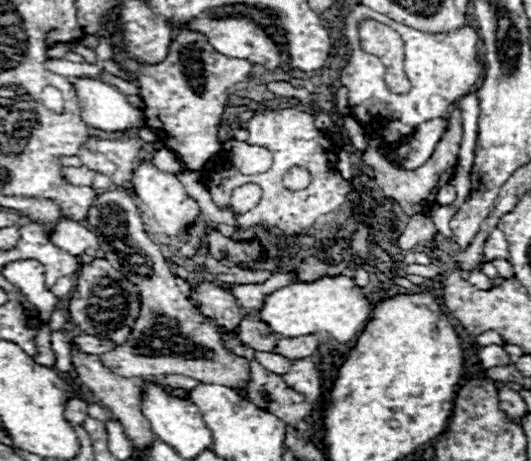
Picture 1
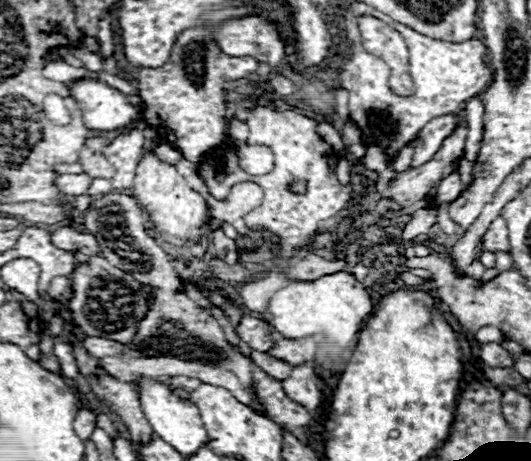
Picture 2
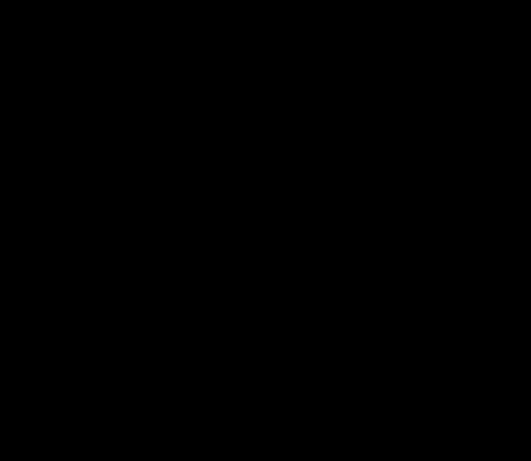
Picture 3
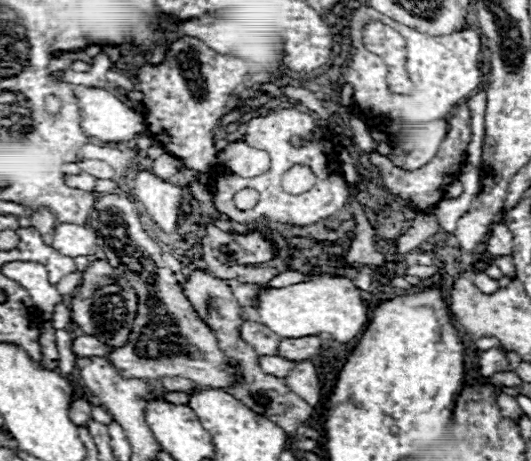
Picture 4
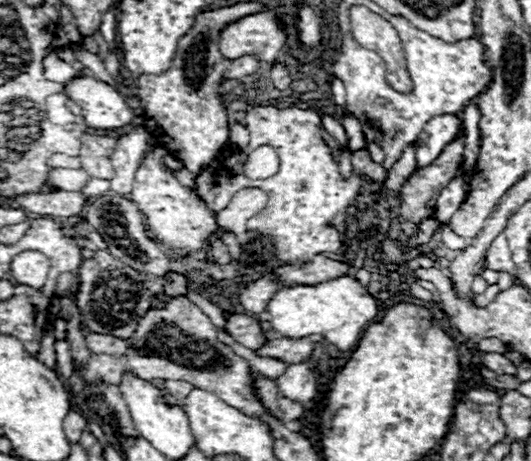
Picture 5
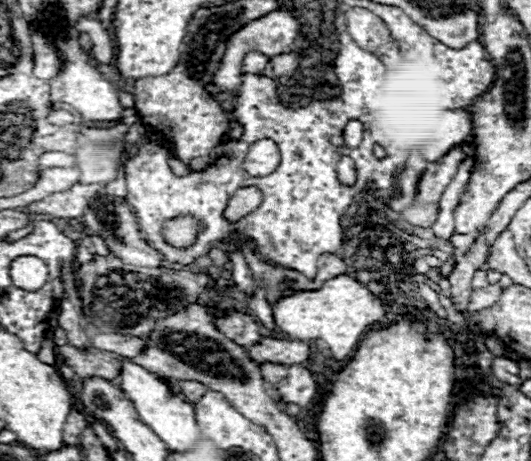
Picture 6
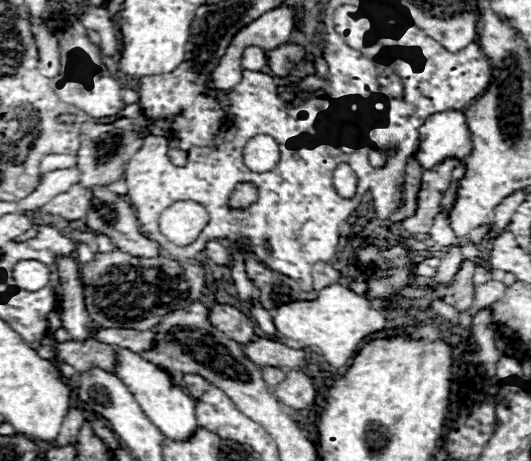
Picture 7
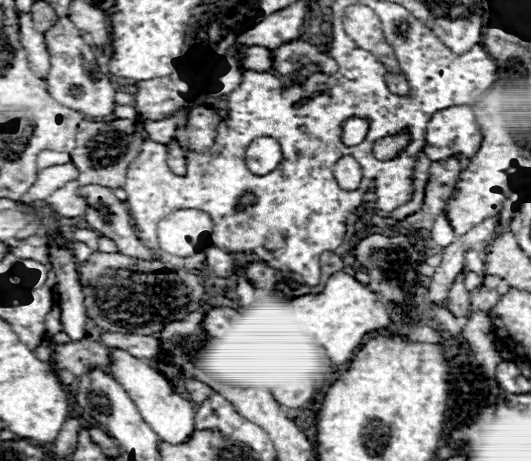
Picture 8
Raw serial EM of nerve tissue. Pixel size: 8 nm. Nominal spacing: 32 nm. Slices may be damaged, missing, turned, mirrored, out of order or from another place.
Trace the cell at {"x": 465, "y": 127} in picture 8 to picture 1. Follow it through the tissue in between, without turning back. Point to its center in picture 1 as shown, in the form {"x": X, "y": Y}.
{"x": 422, "y": 144}

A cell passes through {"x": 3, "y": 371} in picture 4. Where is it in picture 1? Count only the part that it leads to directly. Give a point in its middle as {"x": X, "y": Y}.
{"x": 30, "y": 397}

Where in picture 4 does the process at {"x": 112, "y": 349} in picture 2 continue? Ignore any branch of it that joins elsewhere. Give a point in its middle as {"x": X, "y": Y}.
{"x": 84, "y": 346}

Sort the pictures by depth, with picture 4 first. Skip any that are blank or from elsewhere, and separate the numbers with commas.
4, 1, 2, 5, 6, 7, 8

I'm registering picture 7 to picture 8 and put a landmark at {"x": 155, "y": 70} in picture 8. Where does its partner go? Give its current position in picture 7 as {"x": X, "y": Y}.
{"x": 160, "y": 67}

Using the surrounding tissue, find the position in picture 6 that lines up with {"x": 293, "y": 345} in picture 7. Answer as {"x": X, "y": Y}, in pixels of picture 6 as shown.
{"x": 296, "y": 340}

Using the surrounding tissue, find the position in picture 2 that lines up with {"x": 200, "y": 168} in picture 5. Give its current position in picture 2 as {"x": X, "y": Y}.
{"x": 198, "y": 155}

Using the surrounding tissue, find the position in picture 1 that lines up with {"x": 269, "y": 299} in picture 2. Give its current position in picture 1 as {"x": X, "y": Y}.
{"x": 266, "y": 301}

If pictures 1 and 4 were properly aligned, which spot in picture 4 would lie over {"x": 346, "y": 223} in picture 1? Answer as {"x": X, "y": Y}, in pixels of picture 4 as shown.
{"x": 348, "y": 224}

